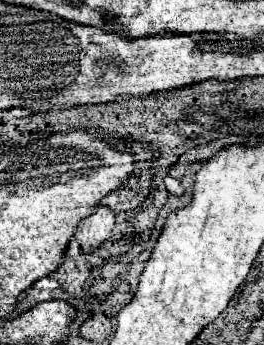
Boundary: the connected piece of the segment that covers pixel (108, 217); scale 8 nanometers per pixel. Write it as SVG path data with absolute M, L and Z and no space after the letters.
M100 203L90 217L84 217L78 223L76 239L80 247L88 253L112 237L112 227L114 227L114 213L108 205Z

